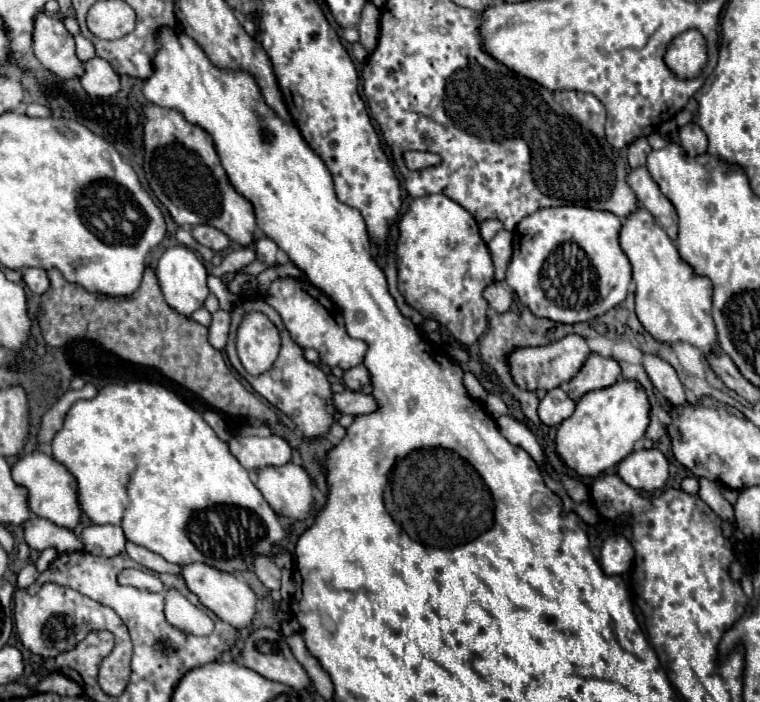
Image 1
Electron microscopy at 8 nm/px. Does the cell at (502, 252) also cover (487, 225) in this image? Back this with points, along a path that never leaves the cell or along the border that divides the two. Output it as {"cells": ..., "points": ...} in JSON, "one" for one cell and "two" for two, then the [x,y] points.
{"cells":"two","points":[[487,243],[490,240],[492,240],[492,238],[500,230],[503,229]]}

